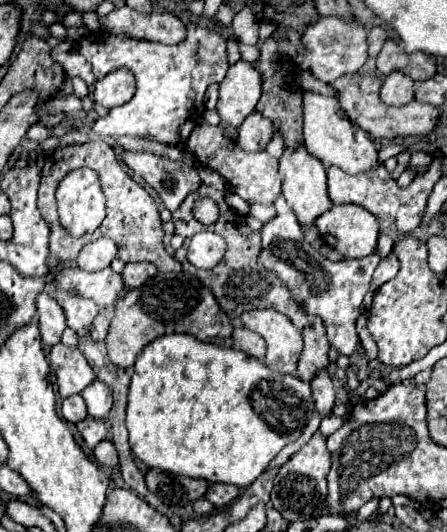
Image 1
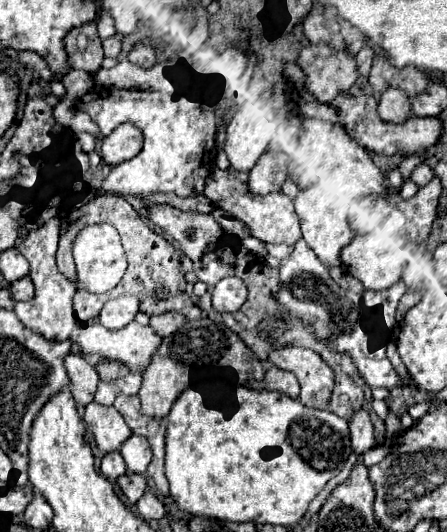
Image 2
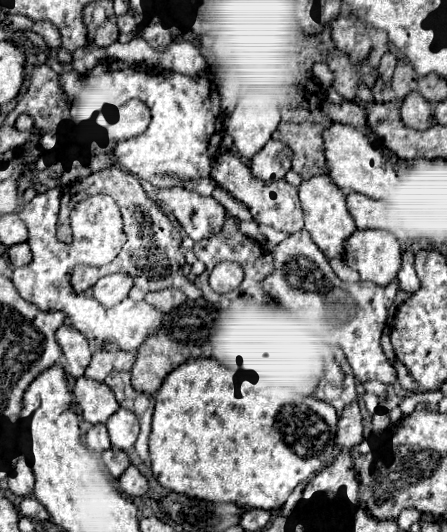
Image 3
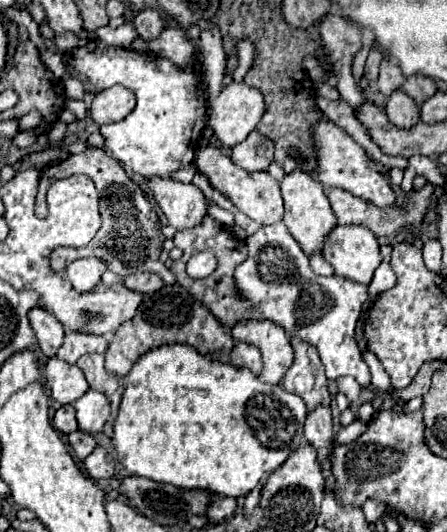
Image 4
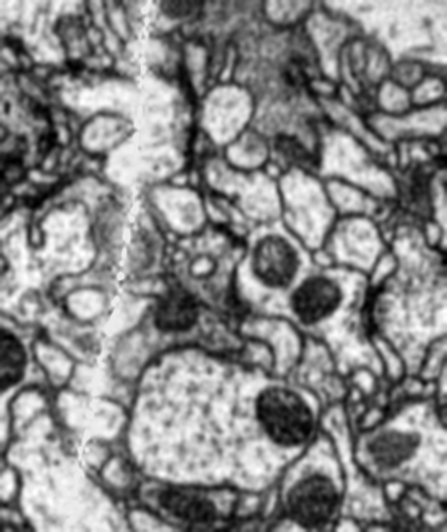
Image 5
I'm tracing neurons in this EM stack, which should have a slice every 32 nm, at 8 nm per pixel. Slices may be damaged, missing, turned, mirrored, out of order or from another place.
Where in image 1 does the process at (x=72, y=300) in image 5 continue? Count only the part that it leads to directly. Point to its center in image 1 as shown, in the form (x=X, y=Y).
(x=97, y=256)

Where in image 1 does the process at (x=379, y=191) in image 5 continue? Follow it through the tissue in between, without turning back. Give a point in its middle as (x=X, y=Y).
(x=330, y=136)

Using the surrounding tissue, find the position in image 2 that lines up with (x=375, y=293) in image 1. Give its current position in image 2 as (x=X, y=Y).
(x=402, y=320)

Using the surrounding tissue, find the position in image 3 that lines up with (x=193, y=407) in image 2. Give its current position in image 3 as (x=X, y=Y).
(x=183, y=386)

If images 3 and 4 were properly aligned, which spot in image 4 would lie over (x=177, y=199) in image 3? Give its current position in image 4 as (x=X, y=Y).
(x=158, y=184)

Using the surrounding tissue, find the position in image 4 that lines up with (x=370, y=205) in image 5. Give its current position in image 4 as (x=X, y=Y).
(x=372, y=218)

